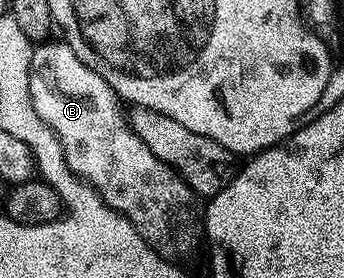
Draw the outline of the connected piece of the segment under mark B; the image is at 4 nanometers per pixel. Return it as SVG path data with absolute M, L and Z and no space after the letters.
M45 40L32 51L32 63L30 64L30 100L34 104L34 112L50 124L52 131L58 136L62 144L62 152L66 156L66 164L83 178L89 186L93 186L100 193L100 198L119 214L125 214L134 224L134 228L162 255L169 260L181 260L187 254L196 250L196 245L202 242L202 218L196 214L197 195L187 184L176 177L164 162L160 162L146 144L132 131L128 124L121 99L116 93L78 56L69 48L68 43L63 40Z

